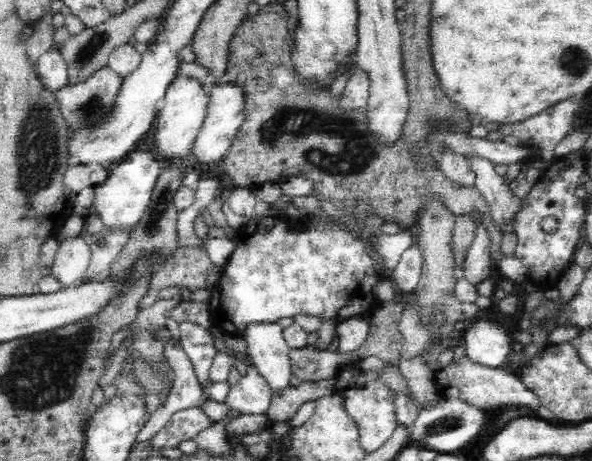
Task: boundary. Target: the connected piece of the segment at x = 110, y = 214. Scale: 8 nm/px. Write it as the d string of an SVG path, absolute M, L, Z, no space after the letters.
M130 152L118 165L109 169L107 179L95 186L94 210L99 213L106 229L132 229L142 219L161 172L161 165L150 152Z

